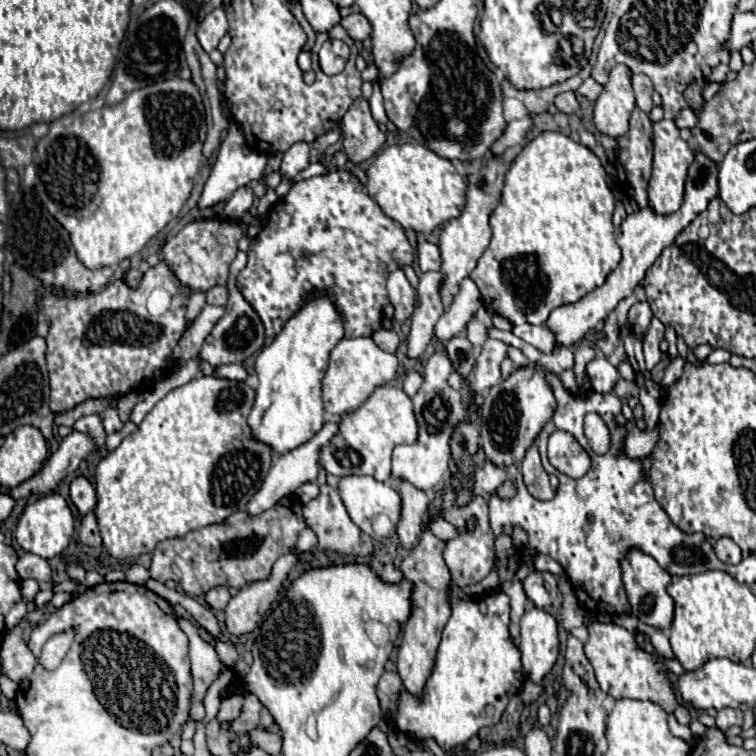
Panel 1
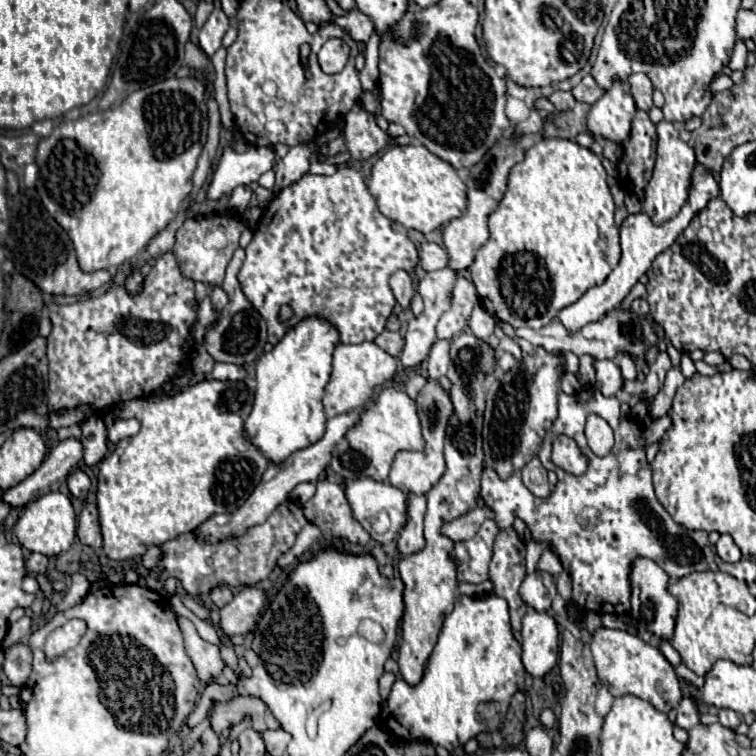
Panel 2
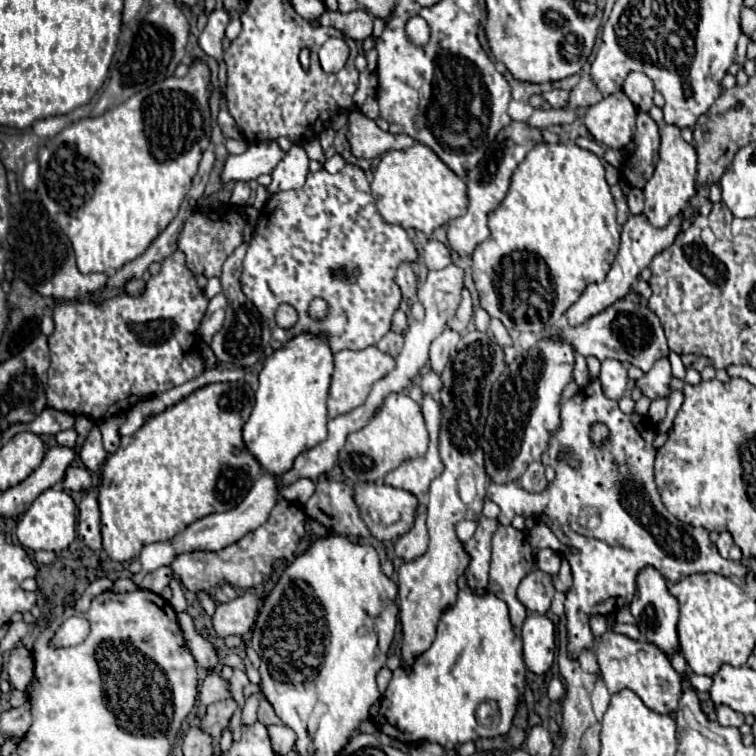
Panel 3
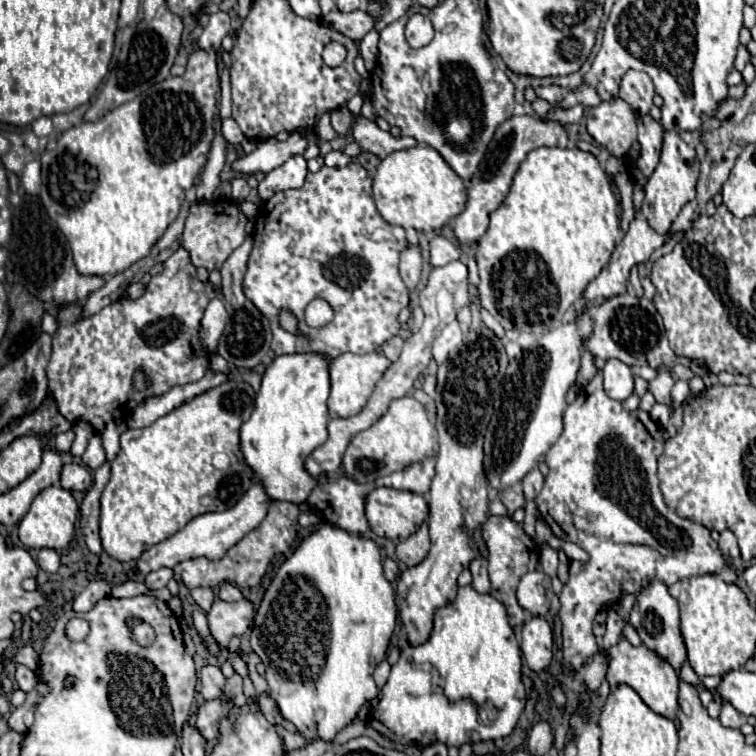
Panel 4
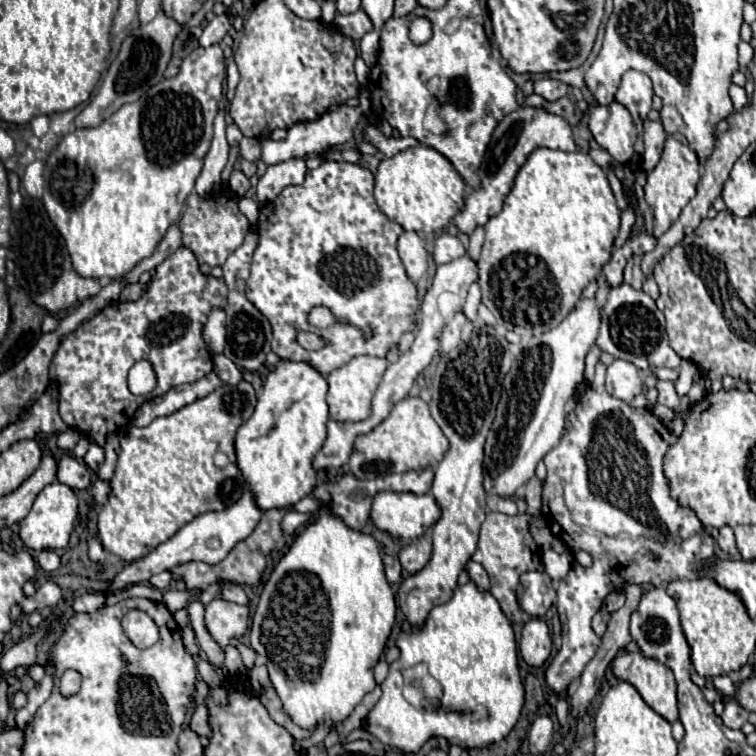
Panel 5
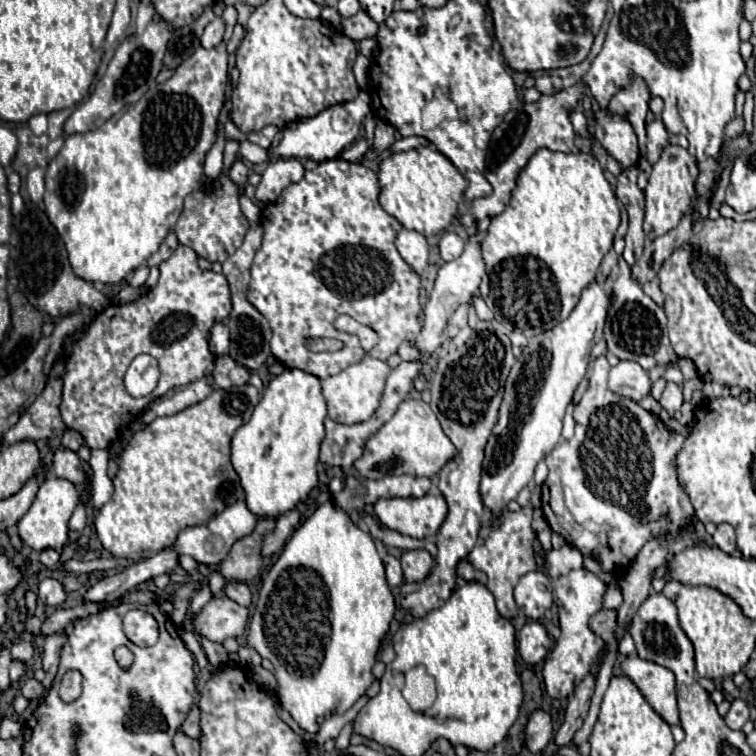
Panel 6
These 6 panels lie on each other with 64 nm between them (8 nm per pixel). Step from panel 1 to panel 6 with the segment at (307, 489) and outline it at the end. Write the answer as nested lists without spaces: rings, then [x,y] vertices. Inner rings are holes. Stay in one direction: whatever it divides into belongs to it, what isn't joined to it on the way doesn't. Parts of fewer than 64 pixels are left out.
[[[288,368],[282,374],[272,376],[268,386],[264,388],[262,400],[254,408],[252,418],[244,426],[240,426],[232,436],[232,466],[240,476],[240,484],[246,492],[248,508],[254,514],[266,516],[266,518],[278,518],[284,512],[294,510],[294,506],[300,500],[304,500],[318,484],[316,464],[318,464],[320,444],[326,434],[324,432],[326,416],[328,416],[328,410],[322,396],[320,378],[298,368]]]

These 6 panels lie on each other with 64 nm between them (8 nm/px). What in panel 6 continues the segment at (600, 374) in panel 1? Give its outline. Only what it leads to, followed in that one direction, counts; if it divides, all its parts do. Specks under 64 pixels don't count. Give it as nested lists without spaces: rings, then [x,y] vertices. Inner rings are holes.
[[[622,360],[614,368],[610,368],[608,388],[614,394],[620,394],[620,396],[626,396],[632,400],[640,400],[650,394],[650,378],[640,368],[640,364]]]

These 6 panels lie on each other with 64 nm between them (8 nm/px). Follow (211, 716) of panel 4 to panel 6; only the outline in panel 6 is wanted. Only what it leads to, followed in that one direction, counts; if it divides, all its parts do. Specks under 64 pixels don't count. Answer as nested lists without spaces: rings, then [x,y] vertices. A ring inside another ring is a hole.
[[[194,706],[190,710],[190,714],[186,716],[186,720],[182,724],[182,732],[192,738],[200,738],[200,708],[198,706]]]

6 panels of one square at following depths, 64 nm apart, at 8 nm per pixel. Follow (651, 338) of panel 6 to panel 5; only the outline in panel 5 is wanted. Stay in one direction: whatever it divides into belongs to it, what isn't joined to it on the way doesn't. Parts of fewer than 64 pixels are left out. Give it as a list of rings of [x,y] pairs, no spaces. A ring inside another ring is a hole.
[[[620,284],[608,292],[608,298],[600,308],[600,334],[596,338],[596,346],[614,358],[636,364],[640,370],[646,370],[648,366],[676,368],[682,362],[682,358],[668,344],[664,314],[656,308],[654,300],[648,294],[638,292],[628,284]]]

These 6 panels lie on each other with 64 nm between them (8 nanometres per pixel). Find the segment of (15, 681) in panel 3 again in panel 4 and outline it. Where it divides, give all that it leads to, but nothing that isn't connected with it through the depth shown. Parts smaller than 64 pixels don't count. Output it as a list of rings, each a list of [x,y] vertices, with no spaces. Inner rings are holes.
[[[18,664],[18,666],[16,666],[14,680],[18,682],[18,688],[20,688],[20,690],[24,690],[24,692],[30,692],[30,690],[36,686],[34,670],[30,670],[28,666],[22,666],[22,664]]]

